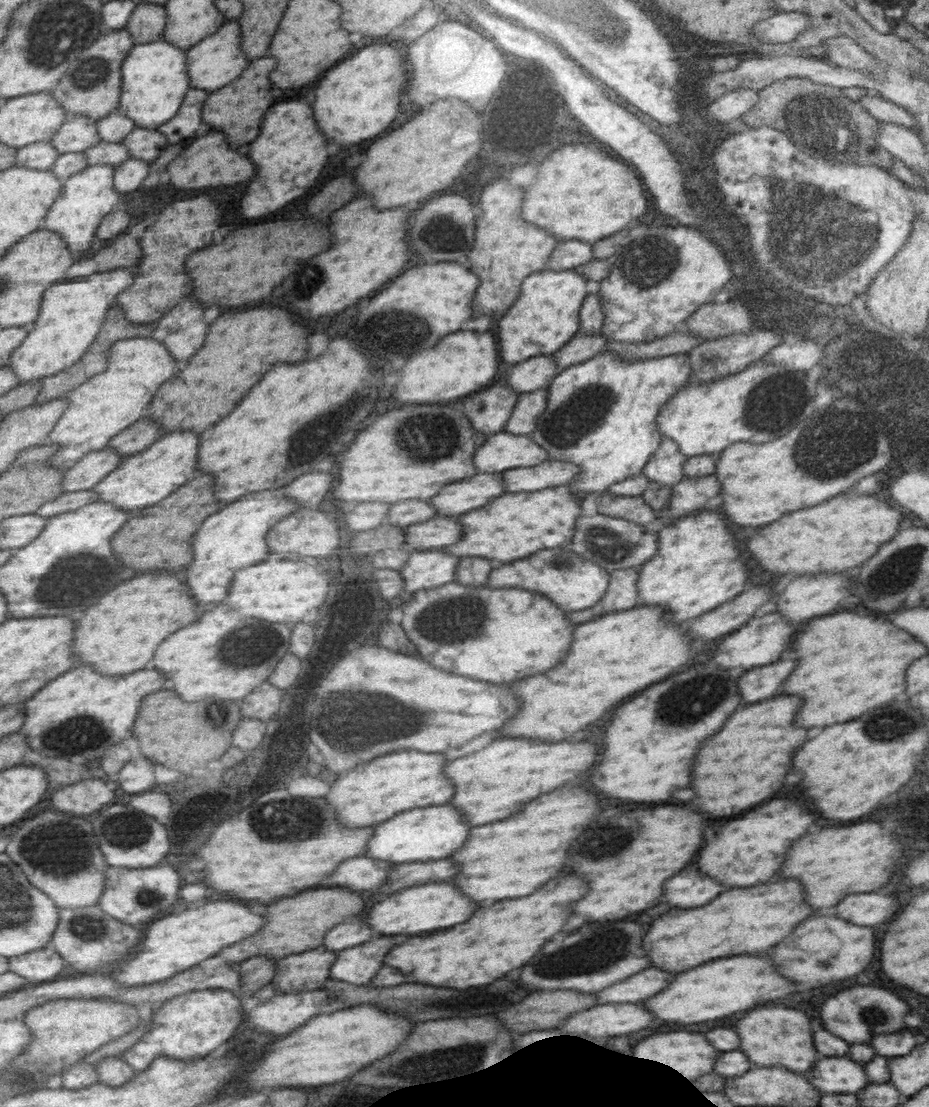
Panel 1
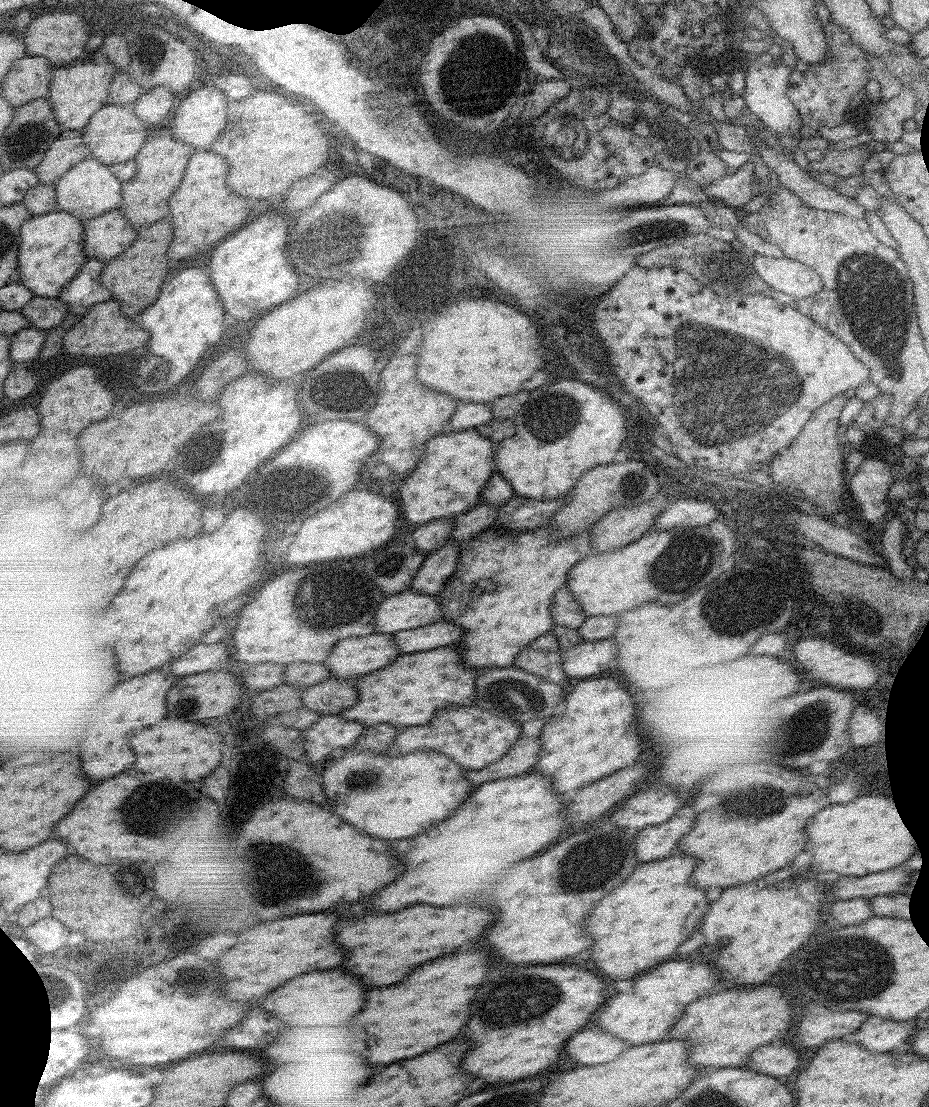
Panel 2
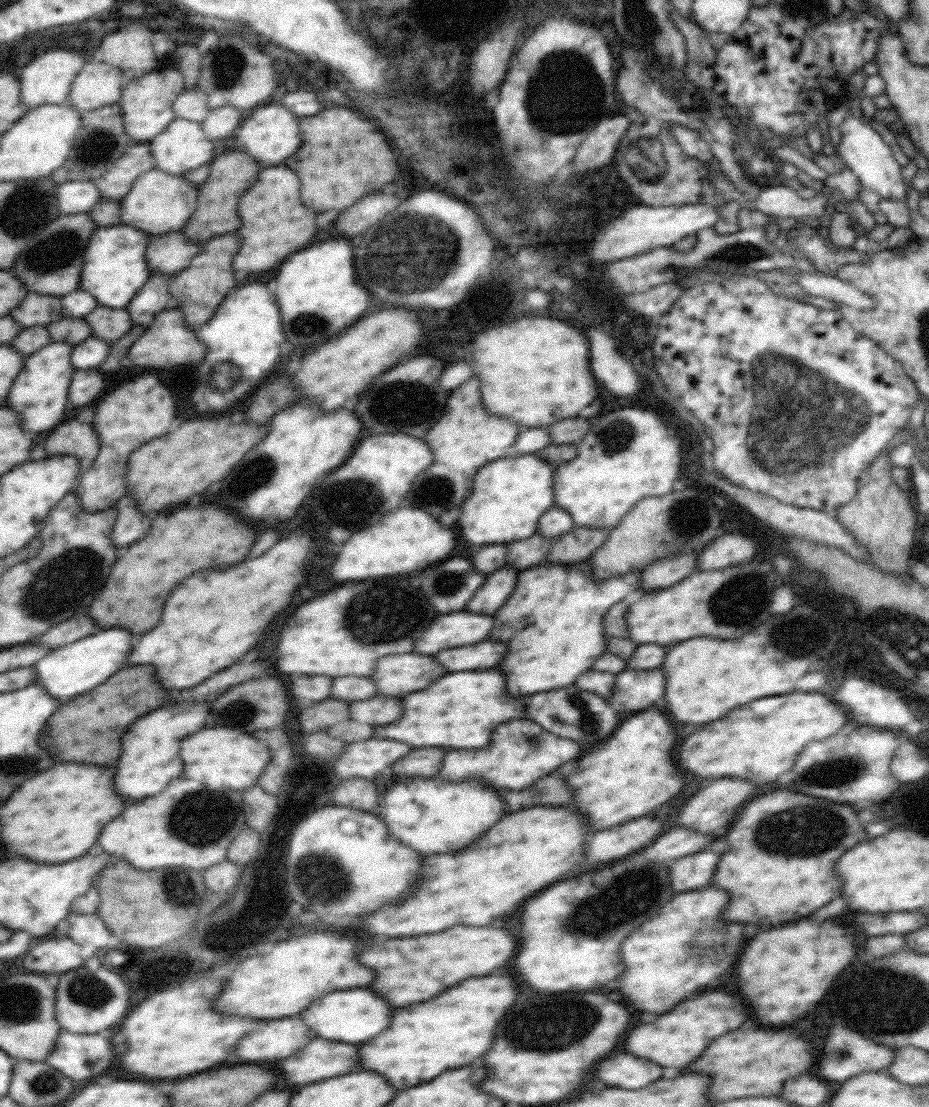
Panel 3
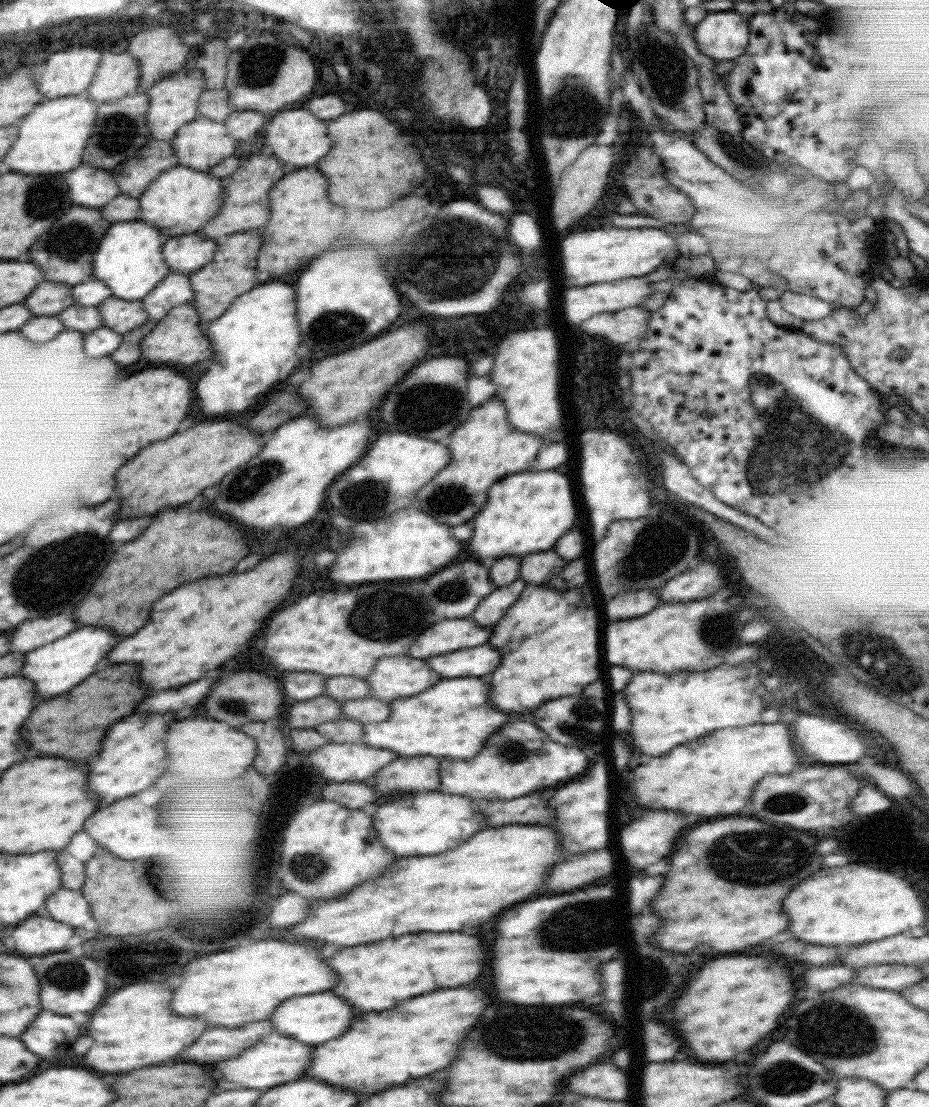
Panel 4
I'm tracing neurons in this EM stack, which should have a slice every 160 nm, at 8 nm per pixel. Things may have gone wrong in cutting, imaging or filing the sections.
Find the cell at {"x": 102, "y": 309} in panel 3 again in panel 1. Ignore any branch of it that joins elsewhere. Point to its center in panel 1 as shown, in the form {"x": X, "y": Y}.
{"x": 147, "y": 144}

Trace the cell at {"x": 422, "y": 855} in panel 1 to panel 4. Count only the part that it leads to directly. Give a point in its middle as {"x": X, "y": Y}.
{"x": 316, "y": 1020}

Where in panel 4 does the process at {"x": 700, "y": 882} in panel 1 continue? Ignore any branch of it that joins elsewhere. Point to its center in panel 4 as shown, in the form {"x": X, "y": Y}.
{"x": 604, "y": 1080}

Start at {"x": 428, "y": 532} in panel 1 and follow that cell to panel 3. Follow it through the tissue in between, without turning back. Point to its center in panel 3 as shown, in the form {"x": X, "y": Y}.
{"x": 380, "y": 711}

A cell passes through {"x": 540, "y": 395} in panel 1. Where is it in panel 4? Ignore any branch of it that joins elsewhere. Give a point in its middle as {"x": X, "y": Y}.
{"x": 490, "y": 612}

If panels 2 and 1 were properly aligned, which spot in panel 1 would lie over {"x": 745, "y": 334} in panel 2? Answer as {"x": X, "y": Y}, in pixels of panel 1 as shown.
{"x": 834, "y": 185}

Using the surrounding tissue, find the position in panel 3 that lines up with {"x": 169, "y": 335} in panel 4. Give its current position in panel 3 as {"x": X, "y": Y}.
{"x": 143, "y": 348}

